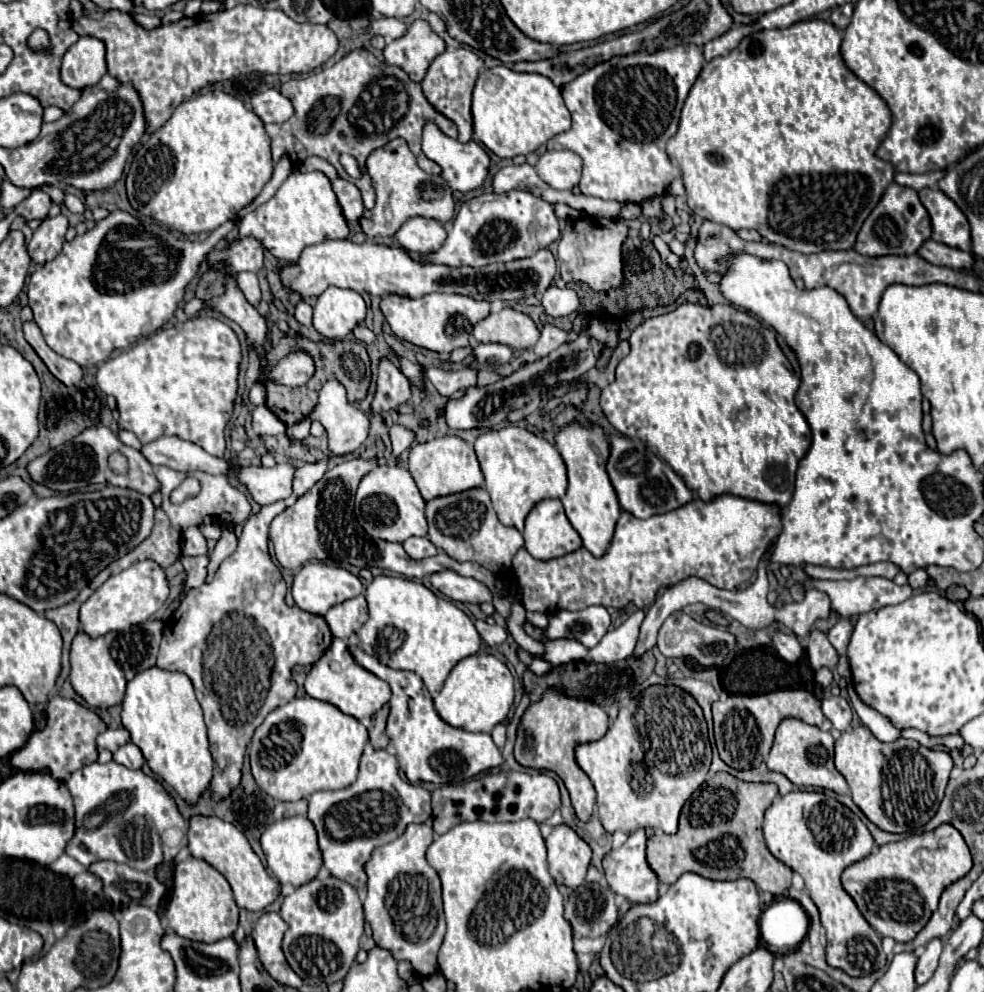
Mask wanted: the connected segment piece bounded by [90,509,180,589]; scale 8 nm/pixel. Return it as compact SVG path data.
M158 509L152 535L146 541L142 541L134 551L126 553L122 559L114 561L106 569L102 569L90 581L90 589L98 589L110 575L128 569L132 563L138 563L138 561L144 561L144 559L152 559L162 569L168 569L178 557L180 557L180 533L170 525L166 513Z

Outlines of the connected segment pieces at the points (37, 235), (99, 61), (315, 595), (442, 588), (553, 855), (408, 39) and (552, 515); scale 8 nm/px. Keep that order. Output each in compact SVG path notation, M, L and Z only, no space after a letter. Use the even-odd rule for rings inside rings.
M56 215L56 217L46 217L40 227L34 231L30 243L28 243L28 255L32 257L34 263L46 263L54 259L62 245L64 245L64 235L68 229L68 219L66 215Z
M80 37L62 59L62 83L72 89L94 87L106 75L104 43L96 37Z
M320 561L306 563L292 583L296 605L314 615L324 615L332 605L360 595L362 589L364 587L356 575Z
M442 571L430 575L430 583L448 599L460 603L492 603L492 593L480 581L472 577L462 577L454 571Z
M566 825L554 827L552 835L546 839L548 847L548 867L556 883L576 889L584 883L592 849L584 839L576 835L574 829Z
M418 19L404 37L388 43L382 53L386 65L396 65L406 71L412 81L422 81L432 59L444 49L444 41L426 25L426 21Z
M560 499L540 501L528 513L522 535L526 551L540 561L556 559L582 547L582 539L570 525Z

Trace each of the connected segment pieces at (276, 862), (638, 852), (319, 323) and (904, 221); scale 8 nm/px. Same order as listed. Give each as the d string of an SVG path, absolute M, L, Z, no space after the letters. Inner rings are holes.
M288 817L274 821L268 825L260 837L262 851L266 855L268 871L280 881L290 883L292 887L300 887L308 881L312 881L322 867L322 857L318 853L318 841L316 841L316 829L306 817Z
M638 829L628 835L628 841L620 849L610 851L604 857L604 873L610 883L610 889L618 895L624 895L632 903L652 903L658 899L658 879L646 863L646 841L646 833Z
M328 287L314 307L314 327L328 339L344 339L366 317L366 303L352 289Z
M892 183L880 203L874 207L870 217L864 221L854 249L868 257L880 257L880 255L912 255L918 251L918 245L930 237L930 217L924 209L924 205L918 199L918 193L910 187L902 187L898 183Z

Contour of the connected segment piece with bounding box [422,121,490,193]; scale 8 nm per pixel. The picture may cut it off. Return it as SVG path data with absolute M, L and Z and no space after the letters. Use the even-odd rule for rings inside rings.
M426 121L424 125L424 135L422 135L422 153L436 161L442 167L442 179L450 185L452 191L474 191L478 187L482 187L484 179L488 177L488 167L490 167L490 157L484 151L482 145L478 145L476 141L468 141L468 143L460 143L458 139L452 139L448 135L444 135L440 131L440 127L434 121Z

